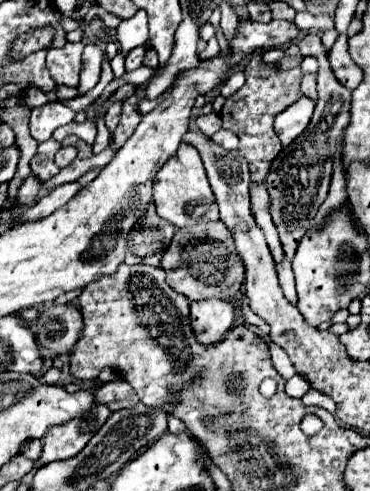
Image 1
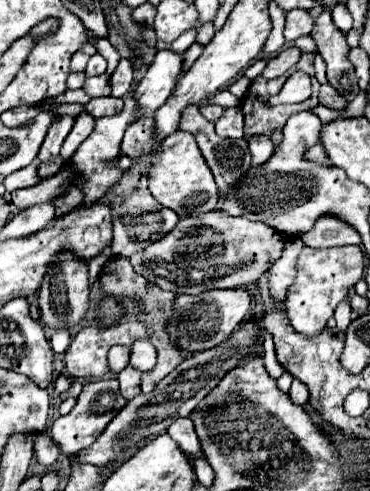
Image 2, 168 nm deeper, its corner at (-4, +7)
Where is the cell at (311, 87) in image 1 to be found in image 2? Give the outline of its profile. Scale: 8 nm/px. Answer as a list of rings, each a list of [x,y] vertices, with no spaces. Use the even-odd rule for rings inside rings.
[[[323,84],[321,86],[321,92],[319,92],[319,102],[327,108],[333,108],[333,110],[345,110],[347,108],[347,100],[341,98],[337,94],[337,90],[329,84]]]

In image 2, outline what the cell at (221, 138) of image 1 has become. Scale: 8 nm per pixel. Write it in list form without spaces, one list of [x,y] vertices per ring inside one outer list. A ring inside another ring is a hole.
[[[225,108],[223,116],[215,122],[215,132],[221,138],[243,138],[243,112],[241,108]]]

